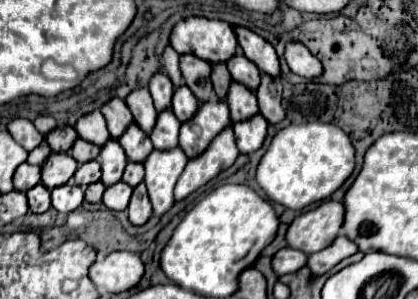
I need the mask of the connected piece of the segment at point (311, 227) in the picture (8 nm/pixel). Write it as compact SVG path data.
M325 200L317 208L297 216L287 230L287 246L305 254L319 252L333 242L343 226L343 204Z

